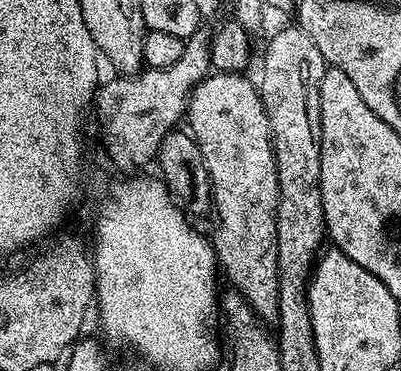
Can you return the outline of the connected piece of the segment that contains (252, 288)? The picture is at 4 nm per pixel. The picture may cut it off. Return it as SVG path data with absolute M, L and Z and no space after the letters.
M214 72L203 78L189 96L187 110L188 132L197 141L206 161L213 193L212 212L217 215L211 244L218 266L229 276L236 293L255 311L266 326L279 322L279 247L277 246L277 204L279 203L279 175L273 150L271 123L265 105L261 102L258 86L240 73Z

